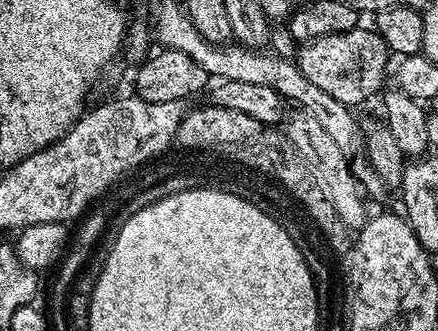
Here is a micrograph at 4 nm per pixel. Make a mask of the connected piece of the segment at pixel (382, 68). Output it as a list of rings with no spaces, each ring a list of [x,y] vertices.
[[[360,26],[348,32],[334,32],[325,38],[308,39],[304,44],[307,45],[297,58],[301,74],[332,98],[337,98],[337,102],[356,106],[365,103],[370,96],[380,95],[379,87],[387,76],[389,49],[374,27]]]

